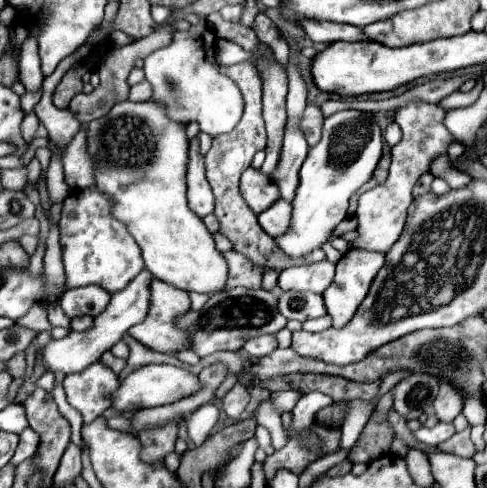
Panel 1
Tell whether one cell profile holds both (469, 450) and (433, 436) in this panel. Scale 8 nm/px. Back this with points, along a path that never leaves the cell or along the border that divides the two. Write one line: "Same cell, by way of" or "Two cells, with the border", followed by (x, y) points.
Two cells, with the border (437, 449), (443, 442), (450, 440), (456, 433)

